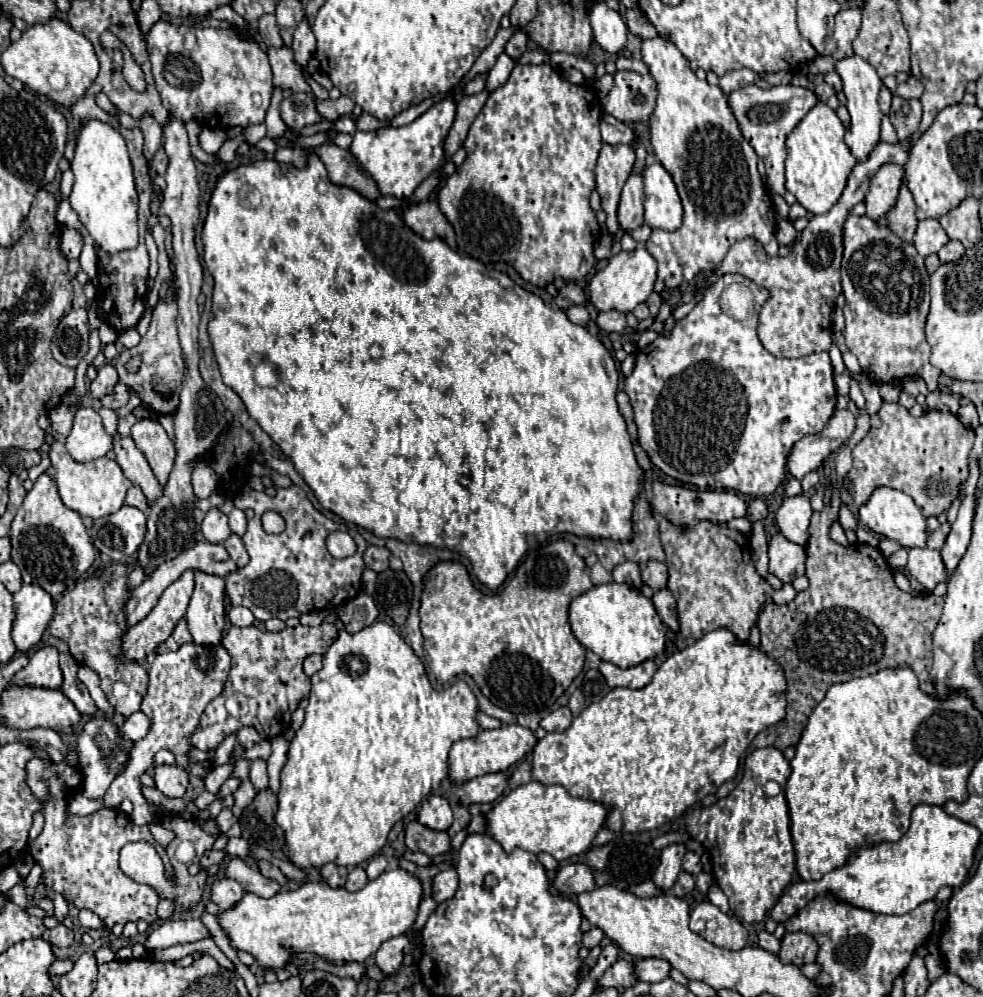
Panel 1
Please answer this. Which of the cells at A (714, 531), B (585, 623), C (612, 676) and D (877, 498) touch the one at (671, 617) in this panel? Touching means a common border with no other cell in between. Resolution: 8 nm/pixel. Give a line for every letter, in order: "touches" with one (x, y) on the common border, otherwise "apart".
A: touches (676, 609)
B: touches (659, 615)
C: apart
D: apart

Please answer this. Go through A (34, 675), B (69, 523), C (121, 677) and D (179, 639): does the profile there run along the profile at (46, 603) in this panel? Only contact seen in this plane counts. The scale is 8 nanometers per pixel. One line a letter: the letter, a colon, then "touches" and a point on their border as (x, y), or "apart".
A: touches (35, 647)
B: touches (41, 588)
C: touches (53, 613)
D: apart

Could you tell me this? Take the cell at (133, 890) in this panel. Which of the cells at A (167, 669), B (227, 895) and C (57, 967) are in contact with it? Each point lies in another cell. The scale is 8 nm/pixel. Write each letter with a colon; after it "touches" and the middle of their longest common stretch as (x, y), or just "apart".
A: touches (137, 824)
B: apart
C: apart

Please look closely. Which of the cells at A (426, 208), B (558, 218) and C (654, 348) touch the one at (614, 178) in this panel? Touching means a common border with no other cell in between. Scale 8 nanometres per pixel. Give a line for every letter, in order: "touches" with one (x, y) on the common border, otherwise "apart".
A: apart
B: touches (595, 166)
C: apart

